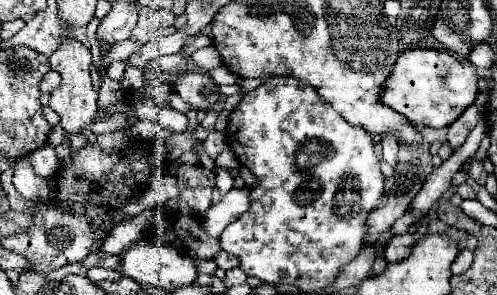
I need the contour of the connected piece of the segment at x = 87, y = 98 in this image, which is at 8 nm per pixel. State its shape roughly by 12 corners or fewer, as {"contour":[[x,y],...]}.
{"contour":[[64,39],[49,60],[61,74],[49,106],[69,134],[95,118],[91,52]]}

